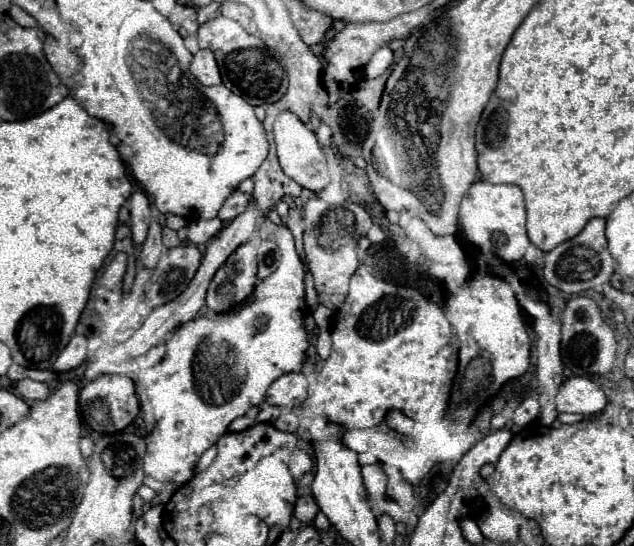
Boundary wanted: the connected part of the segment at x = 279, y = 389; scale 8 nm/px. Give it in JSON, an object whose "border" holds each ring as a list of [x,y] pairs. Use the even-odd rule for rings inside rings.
{"border":[[[287,372],[279,376],[267,390],[265,402],[277,406],[297,406],[307,398],[307,378],[303,372]]]}

